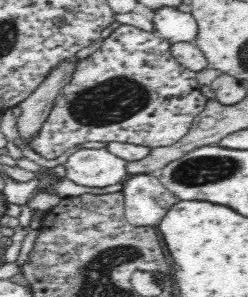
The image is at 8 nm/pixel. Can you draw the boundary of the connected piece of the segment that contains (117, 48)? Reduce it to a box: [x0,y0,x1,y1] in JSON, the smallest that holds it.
[23,25,207,160]

